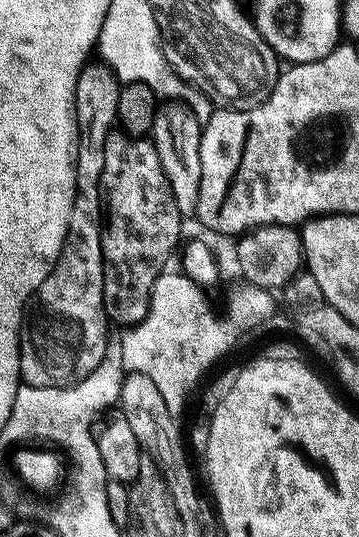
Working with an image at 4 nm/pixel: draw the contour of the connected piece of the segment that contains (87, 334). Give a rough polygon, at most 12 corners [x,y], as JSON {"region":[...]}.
{"region":[[76,79],[76,194],[20,325],[20,379],[66,388],[102,361],[99,178],[121,85]]}

